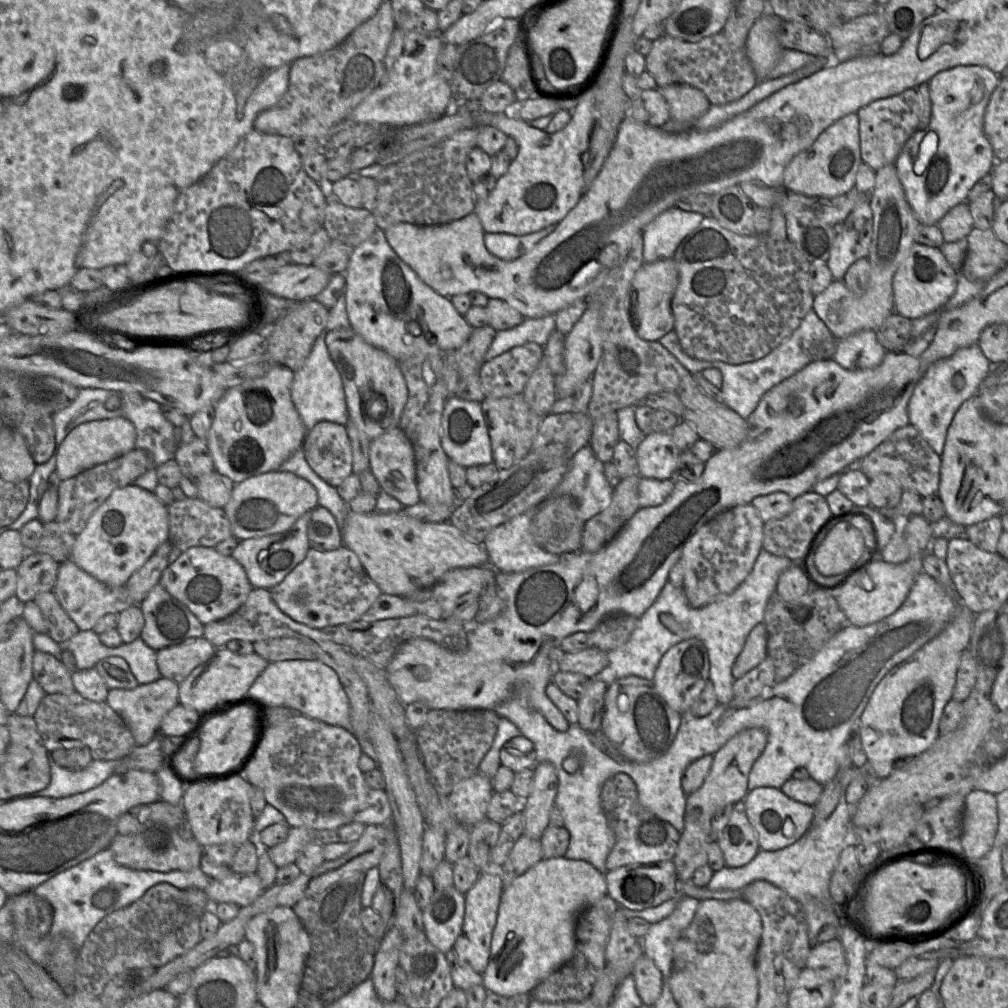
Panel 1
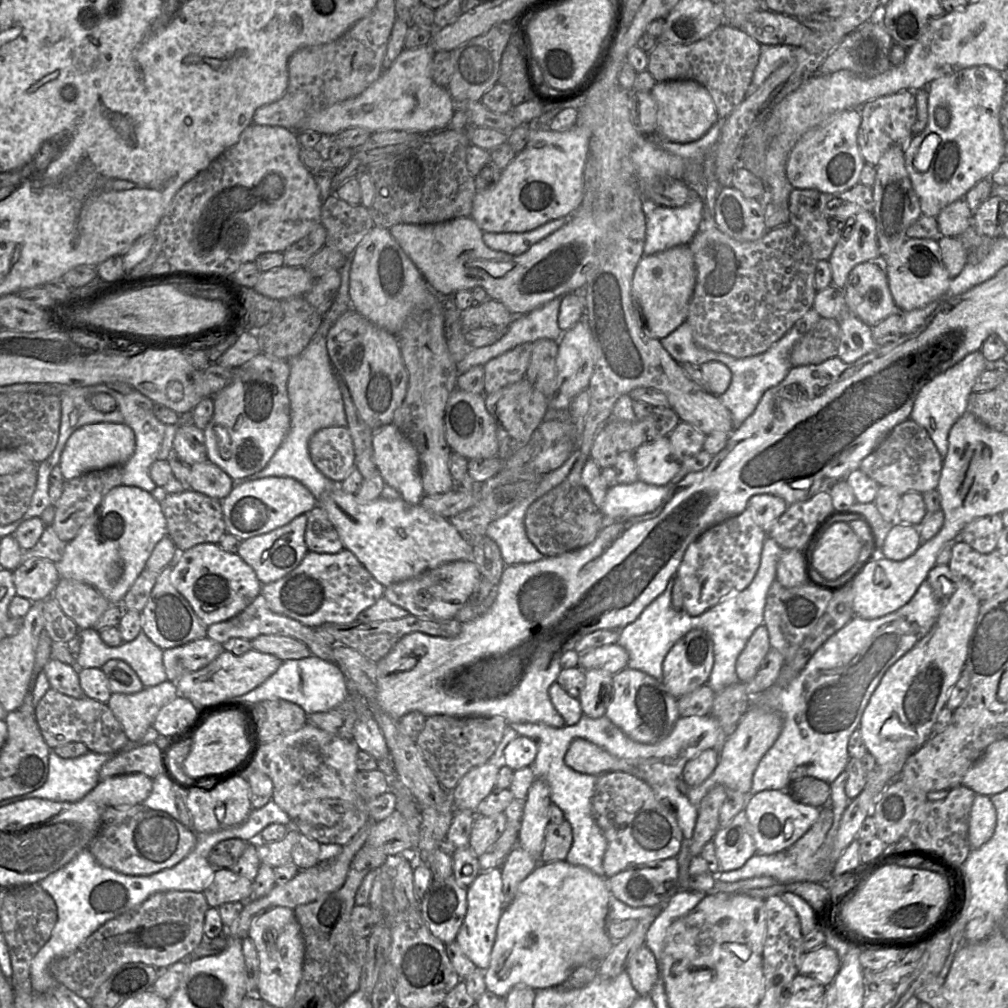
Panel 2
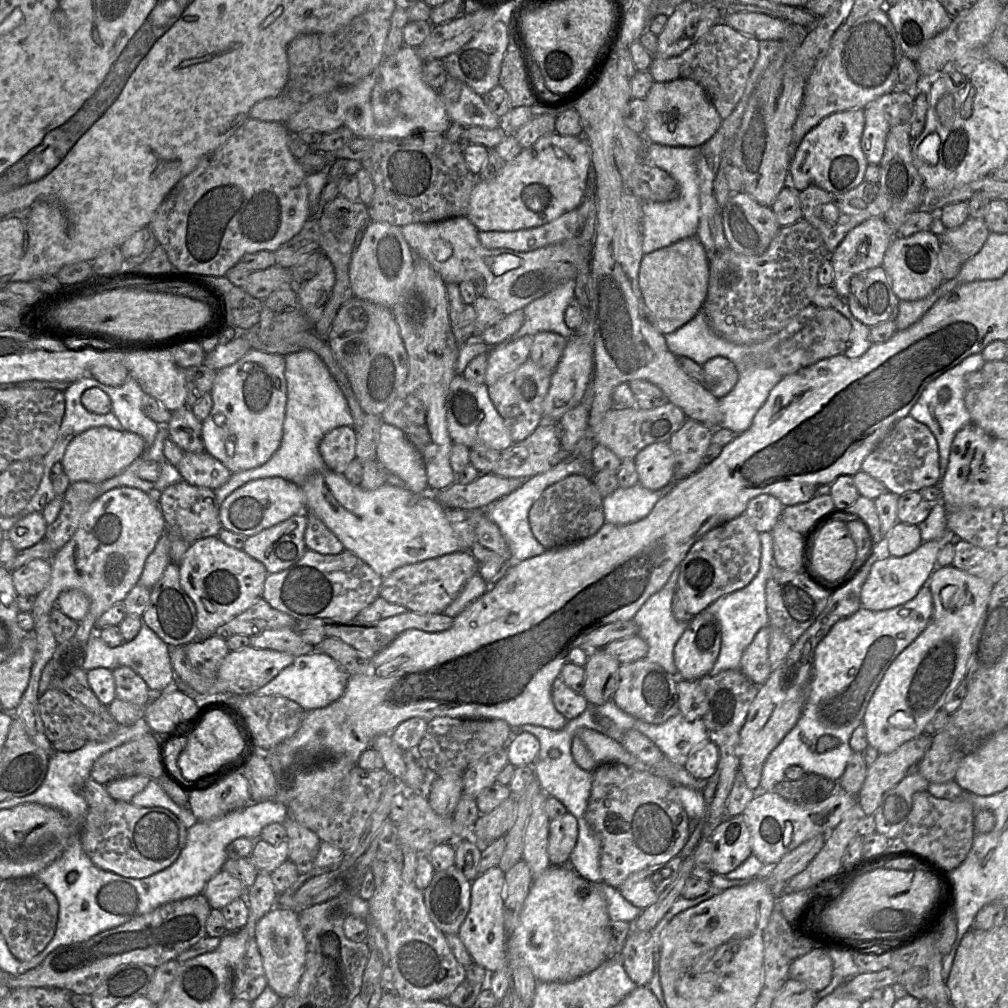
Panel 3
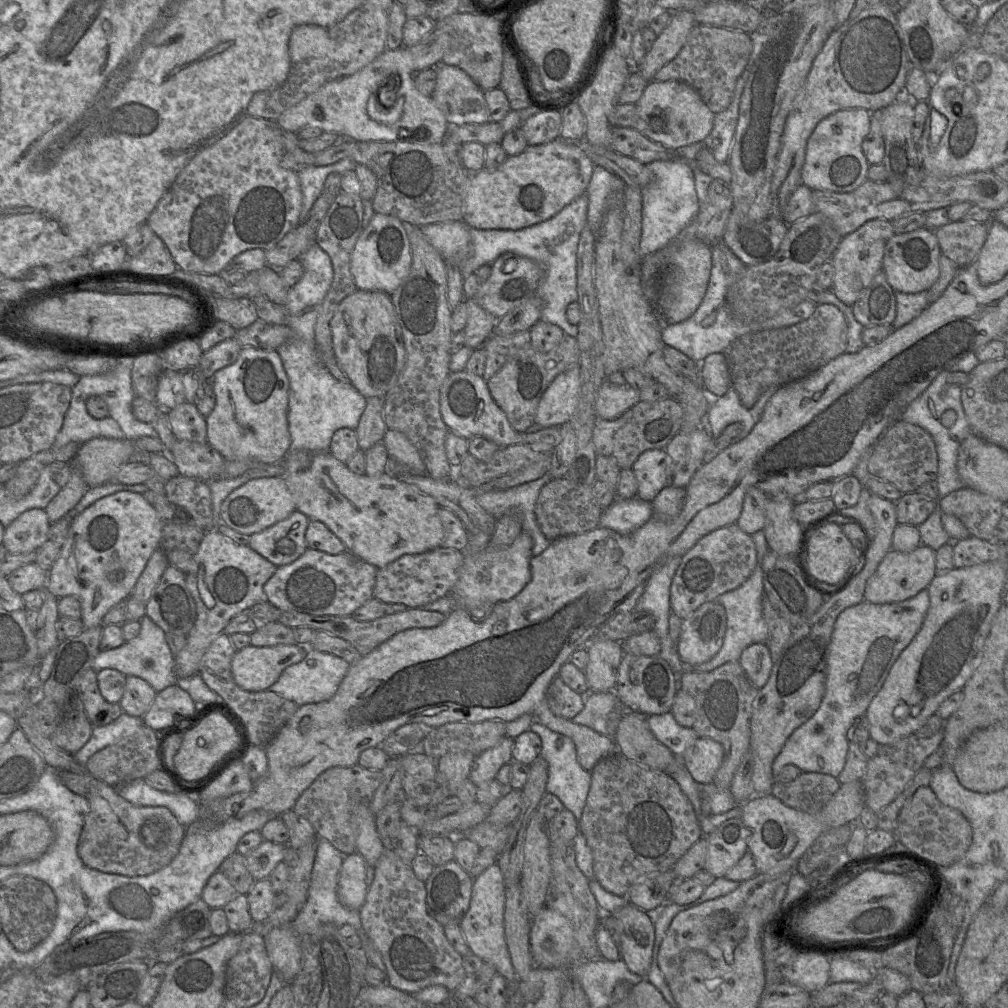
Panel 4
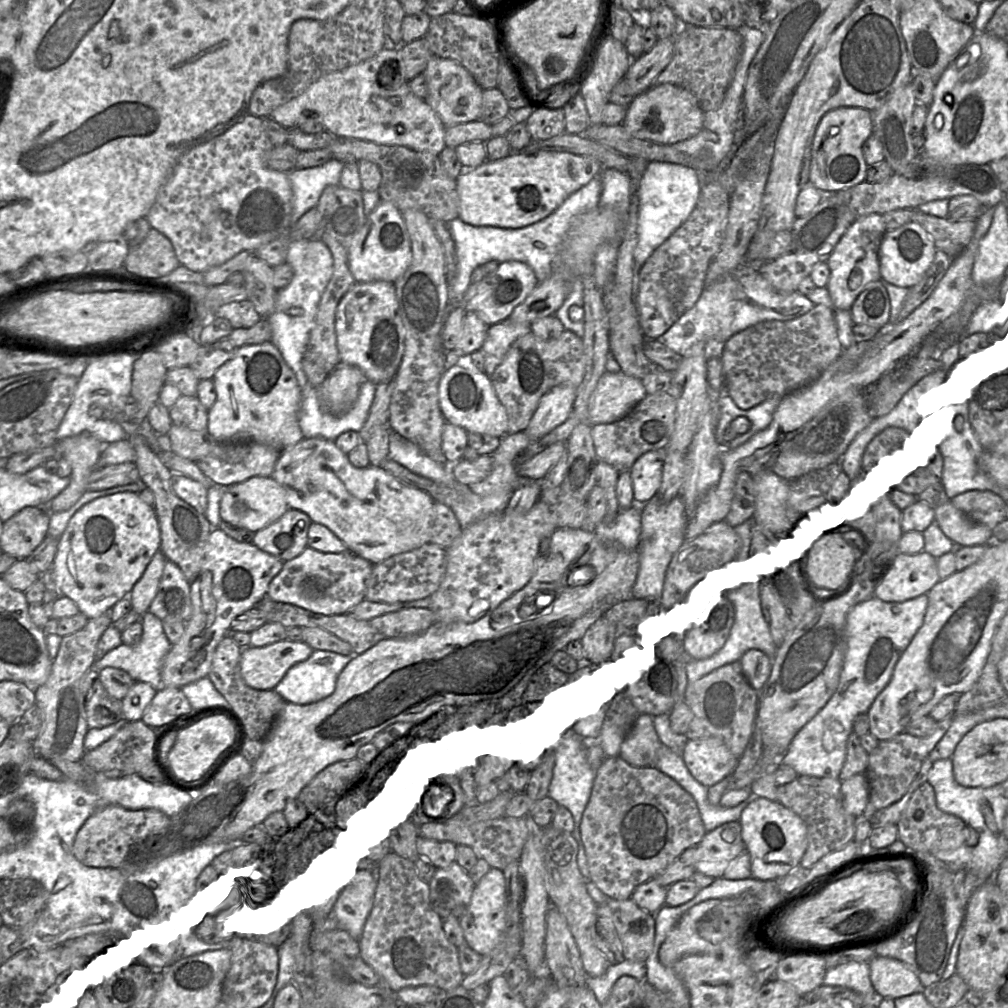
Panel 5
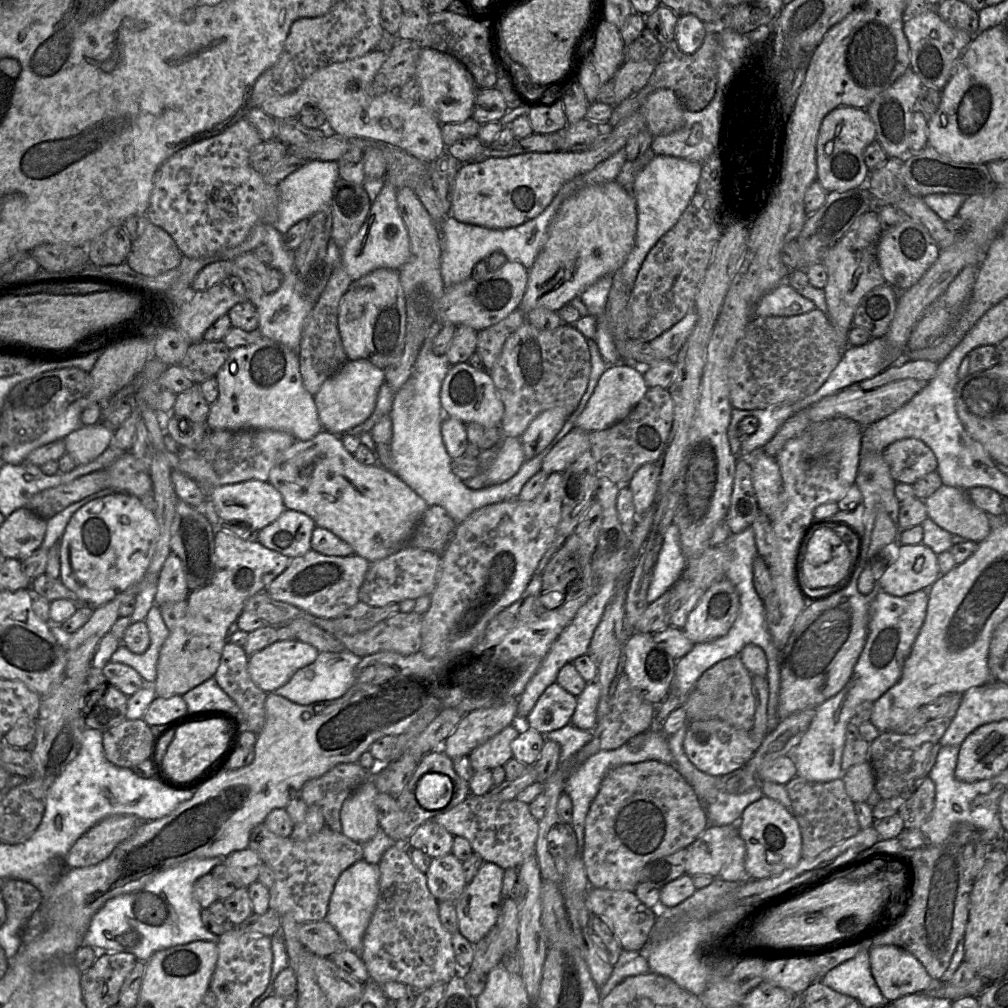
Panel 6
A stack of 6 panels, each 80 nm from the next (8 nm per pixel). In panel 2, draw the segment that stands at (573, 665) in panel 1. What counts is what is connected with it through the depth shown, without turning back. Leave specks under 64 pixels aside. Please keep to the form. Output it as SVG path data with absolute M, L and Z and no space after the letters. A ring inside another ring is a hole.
M618 643L602 645L580 654L578 667L584 671L602 669L616 674L627 667L629 655Z

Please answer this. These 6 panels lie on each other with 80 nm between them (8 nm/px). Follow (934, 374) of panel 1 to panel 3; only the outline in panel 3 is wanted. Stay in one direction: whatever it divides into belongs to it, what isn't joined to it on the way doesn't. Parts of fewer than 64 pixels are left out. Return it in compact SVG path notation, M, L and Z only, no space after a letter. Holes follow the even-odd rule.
M981 353L968 356L961 363L928 384L909 412L910 417L925 424L930 429L937 441L940 480L947 469L951 446L955 435L958 431L971 423L971 416L965 406L964 398L967 388L964 384L964 377L967 373L981 371L985 363L986 361ZM943 388L948 388L950 390L950 399L946 403L941 403L938 399L938 393Z

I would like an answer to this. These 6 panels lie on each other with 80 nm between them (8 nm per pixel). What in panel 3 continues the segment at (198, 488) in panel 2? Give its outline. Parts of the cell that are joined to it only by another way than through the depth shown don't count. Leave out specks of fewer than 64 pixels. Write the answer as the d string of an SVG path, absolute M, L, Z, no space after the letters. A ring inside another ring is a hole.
M206 451L184 452L177 469L186 482L210 489L222 486L232 475L226 466Z

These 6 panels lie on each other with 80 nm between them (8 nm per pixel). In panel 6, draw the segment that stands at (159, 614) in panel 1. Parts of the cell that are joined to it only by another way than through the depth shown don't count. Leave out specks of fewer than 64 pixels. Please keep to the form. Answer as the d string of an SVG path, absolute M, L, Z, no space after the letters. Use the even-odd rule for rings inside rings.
M171 552L158 575L155 605L187 600L189 593L181 560Z

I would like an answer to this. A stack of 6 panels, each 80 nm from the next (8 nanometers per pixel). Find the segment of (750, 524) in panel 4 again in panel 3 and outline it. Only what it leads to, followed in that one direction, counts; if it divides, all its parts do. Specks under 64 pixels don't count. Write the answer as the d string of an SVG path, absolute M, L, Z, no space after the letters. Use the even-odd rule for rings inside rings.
M761 494L748 502L744 514L758 533L771 532L783 508L784 505L774 496Z

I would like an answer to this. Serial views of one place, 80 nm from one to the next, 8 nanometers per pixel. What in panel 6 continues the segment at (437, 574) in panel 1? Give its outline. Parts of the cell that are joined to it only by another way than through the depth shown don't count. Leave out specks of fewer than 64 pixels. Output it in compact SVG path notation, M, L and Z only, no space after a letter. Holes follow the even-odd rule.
M326 430L310 440L295 441L283 451L270 470L268 482L281 493L287 509L305 513L314 520L316 526L333 532L352 546L354 554L370 564L406 546L428 508L426 501L397 475L378 464L361 464L345 449L338 435Z

